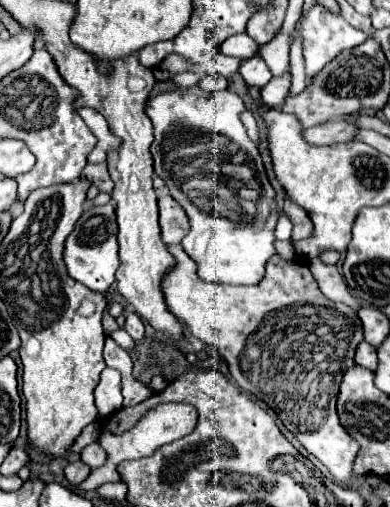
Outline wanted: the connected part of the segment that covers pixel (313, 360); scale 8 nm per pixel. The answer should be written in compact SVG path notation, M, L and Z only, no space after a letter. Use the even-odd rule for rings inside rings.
M170 244L170 254L176 264L162 278L162 294L168 304L168 310L182 320L188 332L210 344L220 356L226 358L230 366L232 378L238 382L242 390L254 394L264 400L282 420L282 424L300 440L300 444L314 454L334 476L338 484L348 484L358 474L354 474L352 466L358 456L358 442L350 438L350 434L342 428L336 414L336 398L338 386L344 372L354 366L356 346L362 342L362 324L358 314L344 304L336 304L326 300L320 292L308 264L304 260L284 260L274 254L268 260L266 276L256 286L230 286L230 284L214 284L196 276L196 264L186 256L184 248L178 244Z

